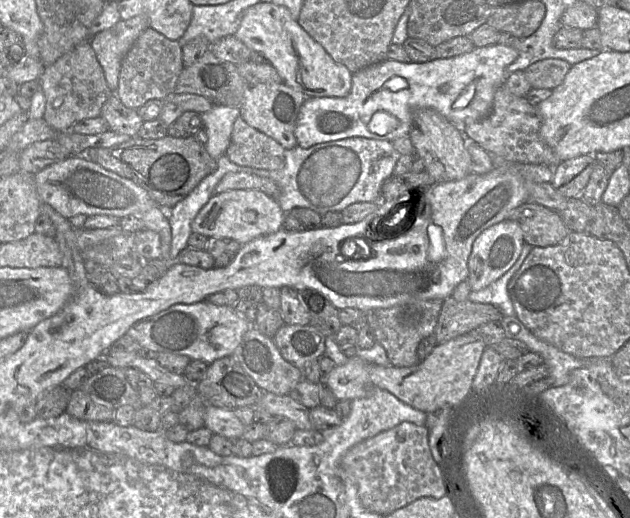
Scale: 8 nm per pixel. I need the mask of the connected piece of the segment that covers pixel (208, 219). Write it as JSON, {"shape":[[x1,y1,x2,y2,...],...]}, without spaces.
{"shape":[[254,189,229,190,214,194,192,222,192,232,219,239,232,239,245,245,283,228,284,211,278,202,267,194]]}

